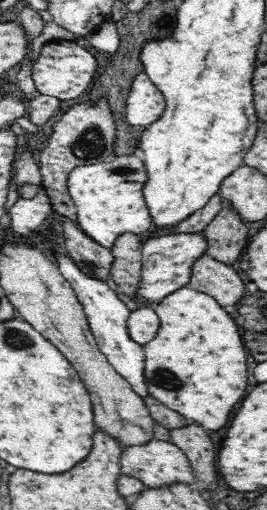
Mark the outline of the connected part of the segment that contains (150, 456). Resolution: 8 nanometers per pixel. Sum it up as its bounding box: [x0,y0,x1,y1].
[120,438,194,489]

